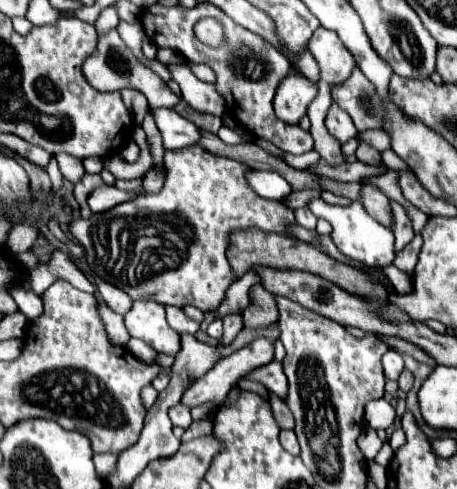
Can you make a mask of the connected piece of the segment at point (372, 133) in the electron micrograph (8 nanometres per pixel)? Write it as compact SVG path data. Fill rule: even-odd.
M380 129L362 131L362 133L360 133L360 139L362 139L364 143L372 145L372 147L374 147L374 149L378 149L378 151L390 149L390 137L388 137L384 131L380 131Z

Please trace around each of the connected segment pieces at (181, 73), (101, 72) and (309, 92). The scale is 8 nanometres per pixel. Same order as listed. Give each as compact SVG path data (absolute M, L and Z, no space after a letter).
M166 65L172 79L180 85L182 89L182 99L200 113L208 113L208 115L218 115L222 117L226 111L226 103L222 99L222 95L216 93L216 87L212 83L202 83L198 81L192 71L186 65Z
M110 31L106 33L104 37L100 37L98 41L98 47L96 47L96 53L86 59L86 63L82 65L82 71L88 79L90 85L94 85L96 89L100 91L118 91L118 89L124 89L124 87L134 87L138 91L142 91L146 97L148 97L148 103L152 109L156 107L168 107L168 109L174 109L174 105L178 105L180 97L174 95L168 85L156 75L152 73L148 67L144 67L132 53L130 49L122 43L118 31Z
M290 71L286 79L282 79L276 91L274 113L280 121L298 125L298 121L306 115L306 109L316 95L318 95L318 89L312 81L306 81L304 75Z

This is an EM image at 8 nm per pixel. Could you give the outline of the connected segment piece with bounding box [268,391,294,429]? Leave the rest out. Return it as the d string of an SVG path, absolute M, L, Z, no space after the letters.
M268 391L268 399L270 399L270 407L274 411L274 417L280 425L280 429L292 429L294 427L294 417L290 413L290 409L286 407L286 403L282 399L278 399L274 393Z

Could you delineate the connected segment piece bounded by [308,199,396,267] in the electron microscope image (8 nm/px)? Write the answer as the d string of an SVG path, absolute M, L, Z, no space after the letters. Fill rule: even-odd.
M310 199L308 209L316 217L322 217L322 219L330 221L332 241L336 243L336 247L344 255L348 255L356 261L362 261L366 265L374 265L374 267L388 267L394 261L396 253L394 253L394 235L392 235L392 231L382 227L380 223L376 223L376 219L372 219L358 201L348 205L348 207L334 207L334 205L326 205L322 199Z

